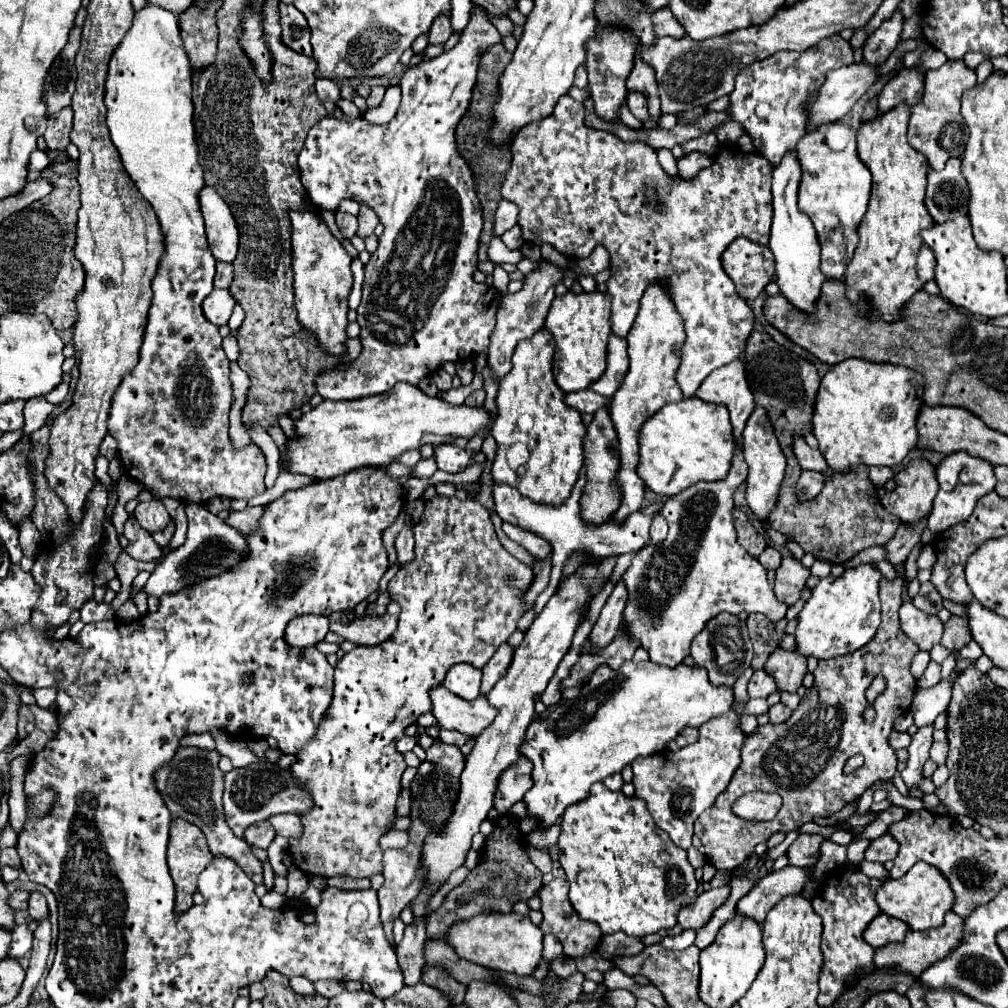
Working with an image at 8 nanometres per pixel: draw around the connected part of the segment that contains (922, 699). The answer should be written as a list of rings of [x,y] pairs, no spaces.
[[[957,657],[957,663],[955,663],[955,667],[953,667],[953,671],[947,679],[941,679],[937,685],[933,685],[929,689],[917,689],[915,691],[909,711],[911,711],[914,724],[917,727],[931,725],[937,719],[939,713],[947,711],[955,677],[973,663],[975,661],[971,661],[971,659]]]

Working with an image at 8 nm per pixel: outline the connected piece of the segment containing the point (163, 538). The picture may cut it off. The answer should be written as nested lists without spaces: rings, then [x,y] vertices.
[[[171,521],[171,523],[169,523],[165,529],[163,529],[163,531],[153,533],[152,536],[153,539],[157,541],[157,545],[163,548],[165,545],[167,545],[167,543],[169,543],[169,541],[171,541],[171,537],[173,537],[173,531],[175,531],[175,523]]]

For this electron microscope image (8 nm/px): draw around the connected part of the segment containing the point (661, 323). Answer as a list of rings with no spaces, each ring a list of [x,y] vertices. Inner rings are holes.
[[[653,283],[649,285],[649,289],[645,289],[637,319],[627,335],[627,343],[629,343],[629,359],[631,359],[629,371],[621,387],[615,391],[609,407],[619,439],[621,467],[617,471],[617,481],[623,491],[621,507],[613,515],[613,521],[623,521],[629,513],[639,511],[643,503],[645,485],[637,475],[637,463],[639,463],[637,433],[641,425],[651,415],[655,415],[663,405],[683,399],[683,393],[675,381],[675,373],[681,365],[681,345],[685,343],[685,327],[683,327],[683,317],[677,313],[677,307],[673,305],[673,299],[669,297],[665,285]]]

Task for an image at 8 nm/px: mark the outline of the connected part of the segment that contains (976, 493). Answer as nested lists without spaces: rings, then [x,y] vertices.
[[[957,451],[953,455],[947,455],[935,469],[935,477],[939,481],[939,493],[933,501],[933,511],[927,519],[927,527],[931,529],[931,533],[943,533],[945,529],[963,523],[971,517],[975,503],[985,495],[991,493],[997,479],[993,475],[993,467],[991,463],[983,461],[983,459],[975,459],[965,451]]]

